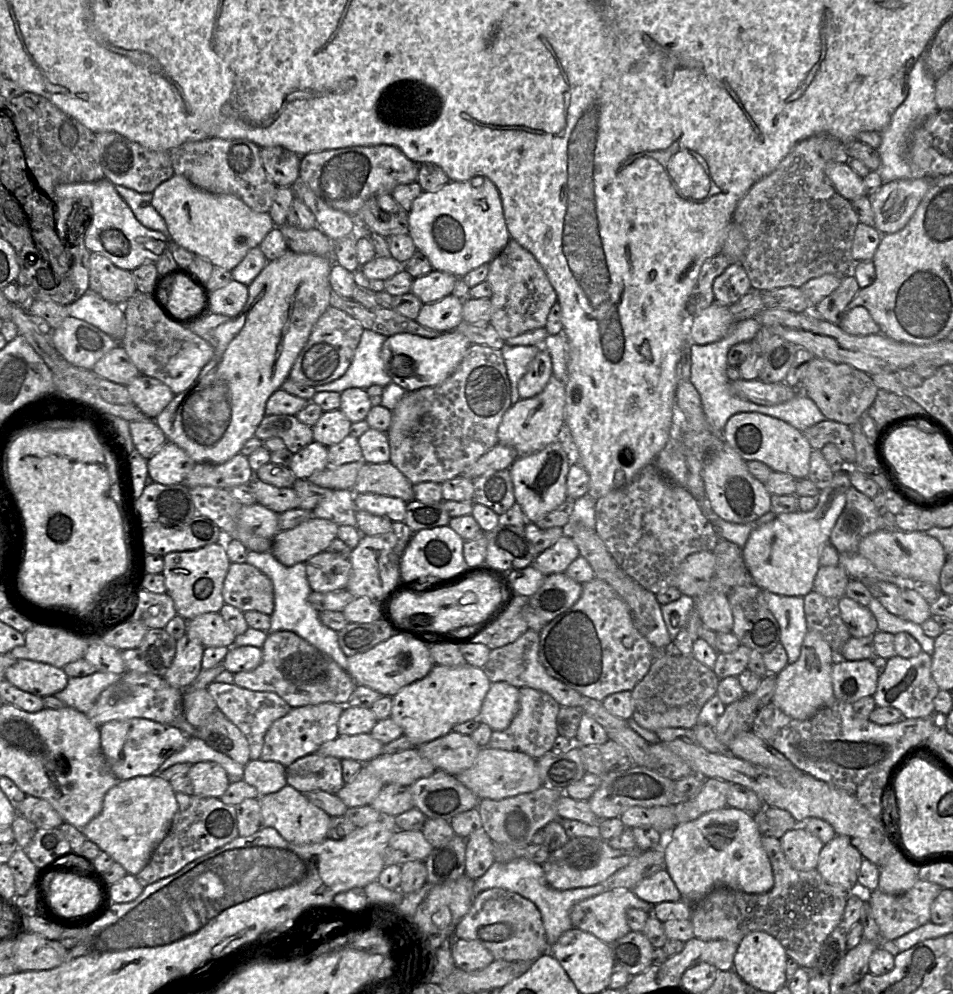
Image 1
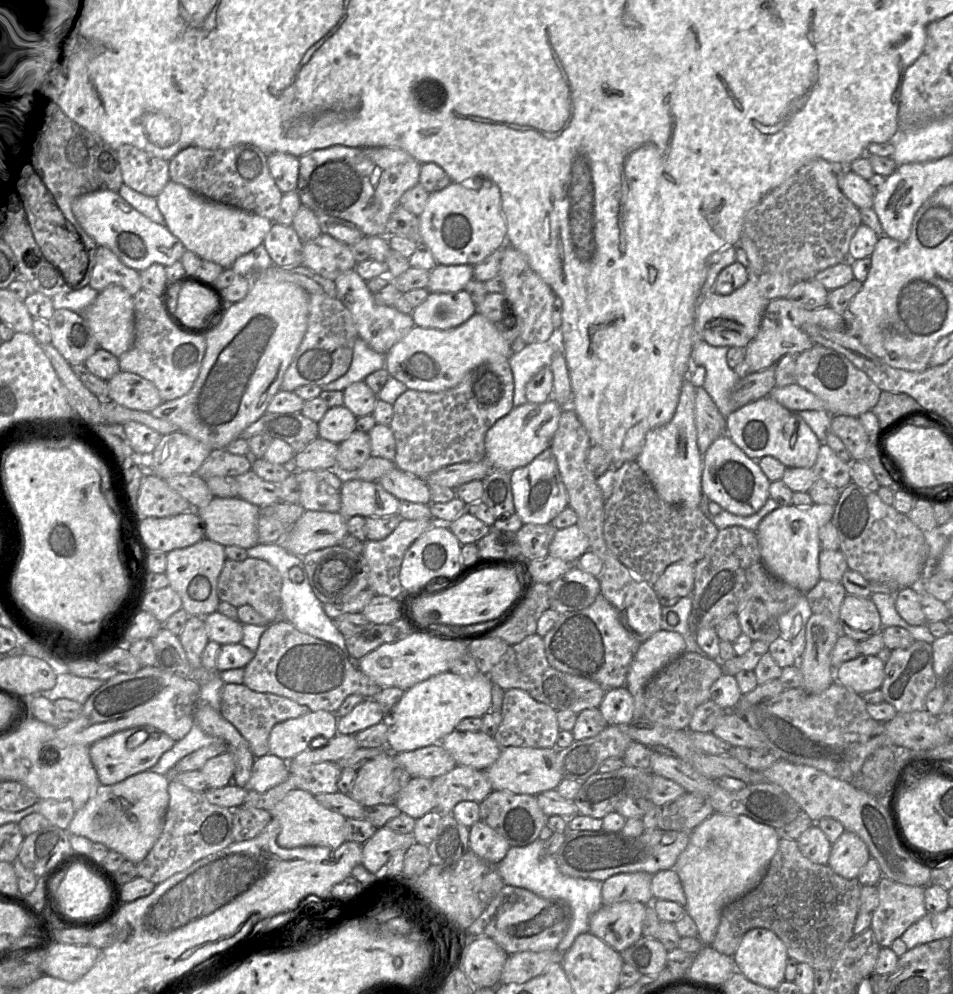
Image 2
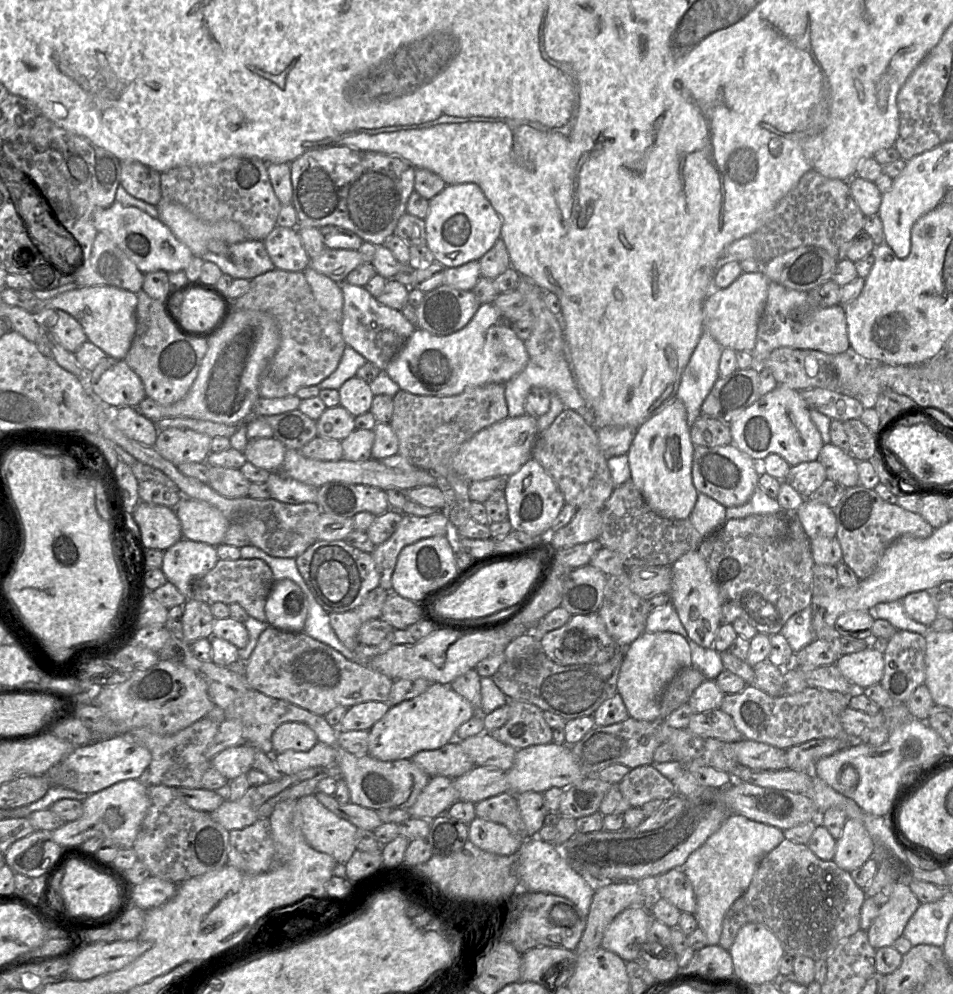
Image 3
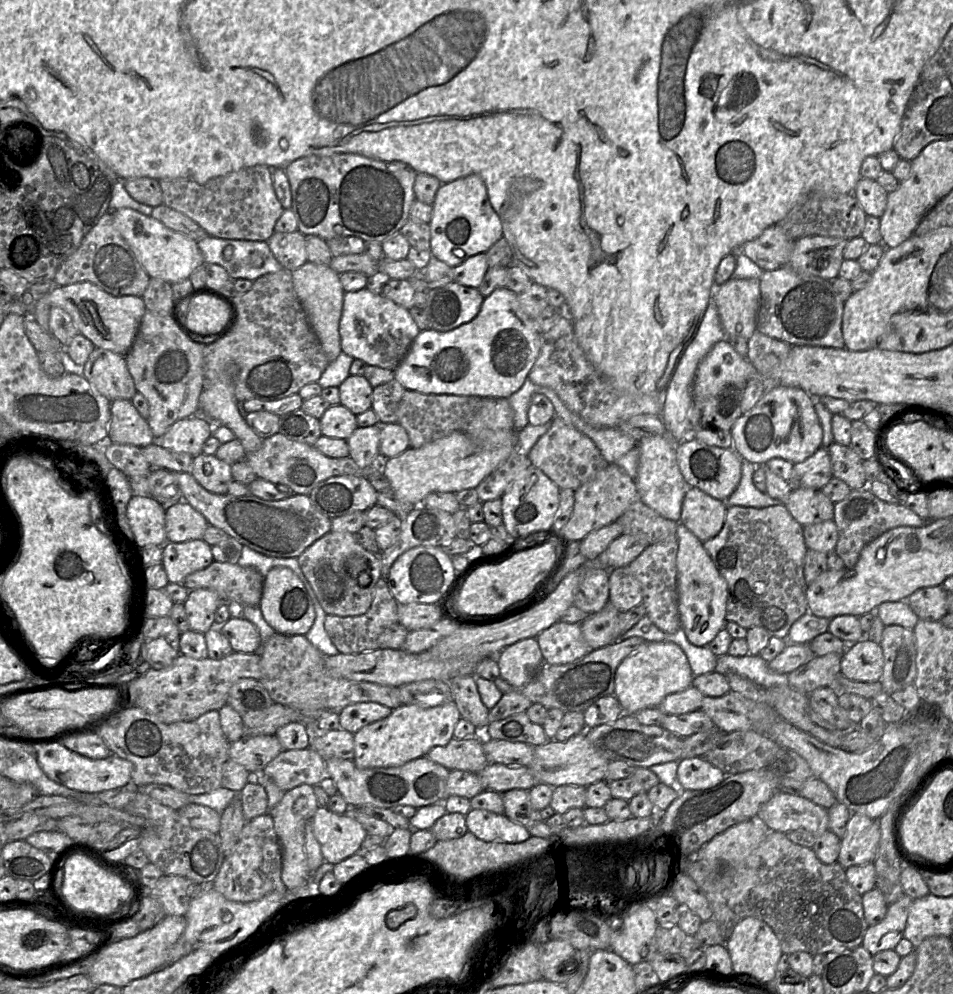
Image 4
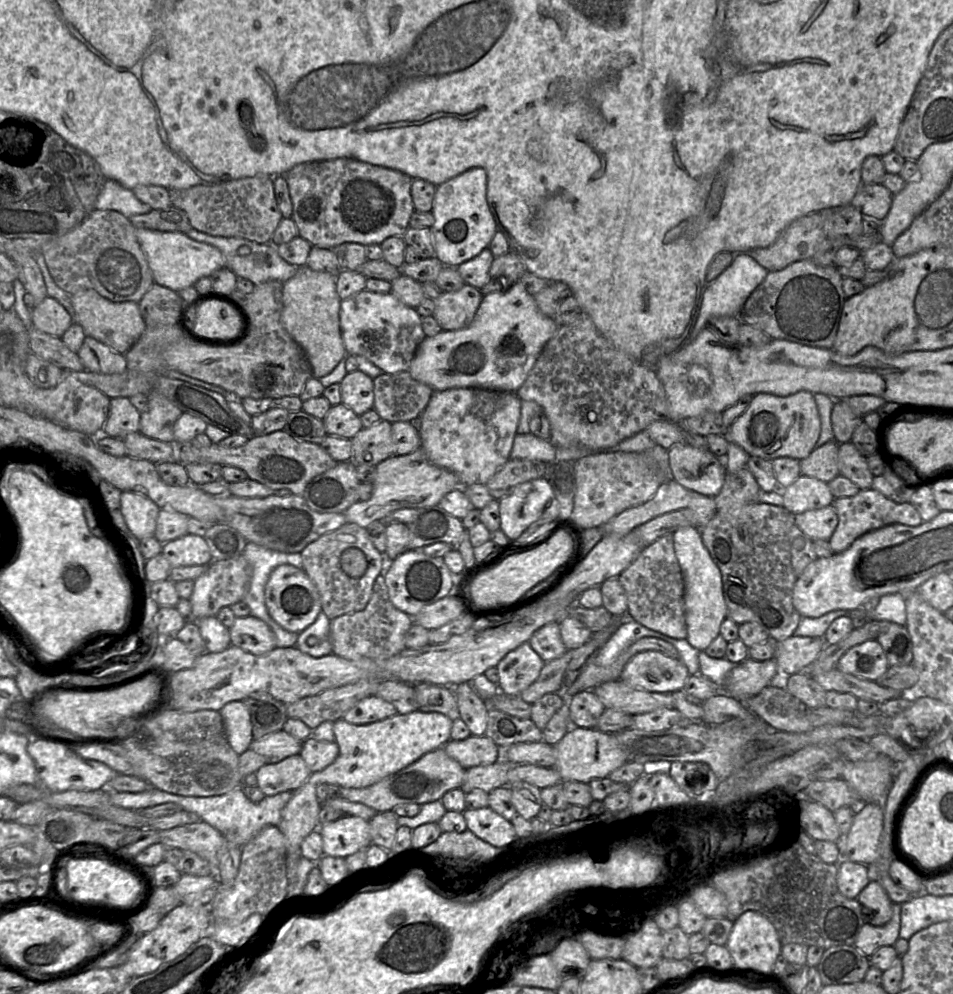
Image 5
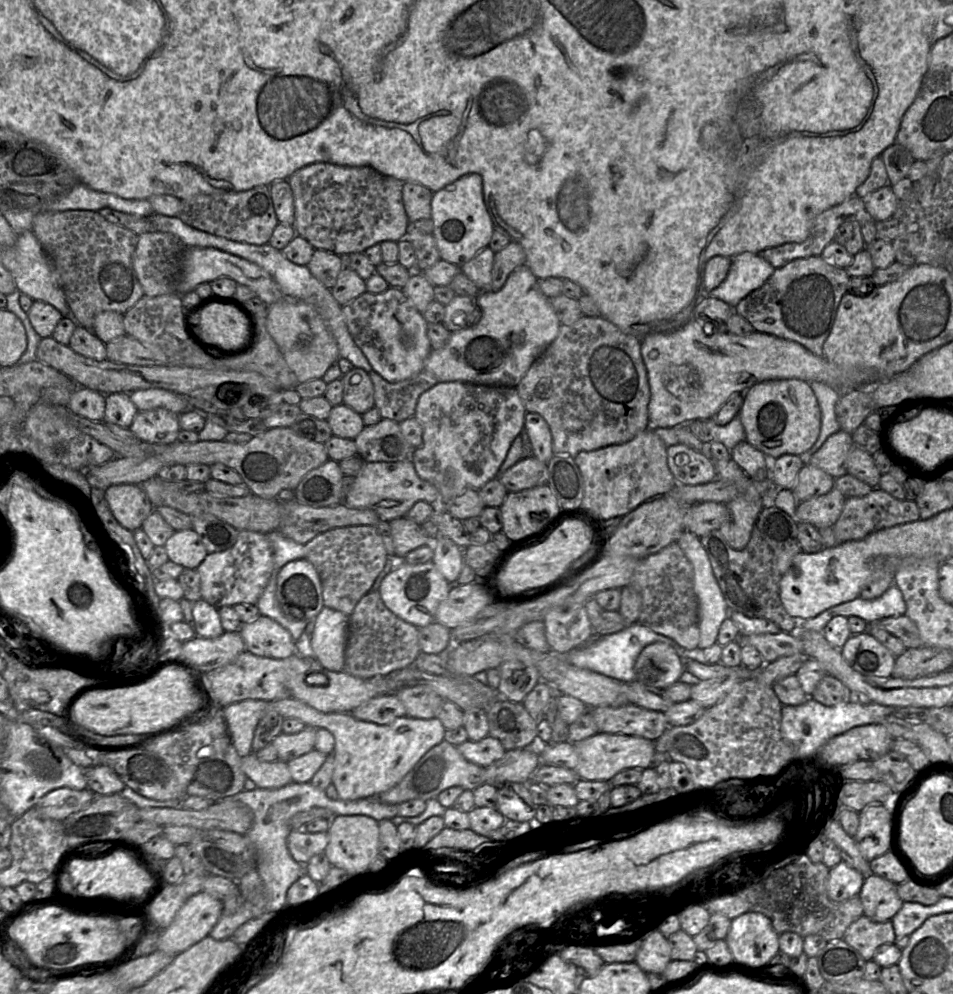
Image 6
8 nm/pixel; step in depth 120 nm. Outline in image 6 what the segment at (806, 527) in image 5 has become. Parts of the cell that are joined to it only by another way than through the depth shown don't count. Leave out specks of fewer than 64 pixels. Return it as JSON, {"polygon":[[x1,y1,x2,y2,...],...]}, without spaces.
{"polygon":[[834,488,827,494,810,498,798,504,796,520,817,529,830,528,838,521,847,497]]}

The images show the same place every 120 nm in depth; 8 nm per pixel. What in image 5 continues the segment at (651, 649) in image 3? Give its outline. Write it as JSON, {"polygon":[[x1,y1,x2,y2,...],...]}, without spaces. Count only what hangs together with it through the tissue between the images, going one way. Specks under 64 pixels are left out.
{"polygon":[[643,651,625,664,619,679,632,688,672,694,684,688,689,676,681,660,658,651]]}

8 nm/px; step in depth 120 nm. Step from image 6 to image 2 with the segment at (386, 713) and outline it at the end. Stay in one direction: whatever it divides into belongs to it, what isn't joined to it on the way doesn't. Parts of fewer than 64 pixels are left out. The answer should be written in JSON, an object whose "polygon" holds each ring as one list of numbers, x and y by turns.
{"polygon":[[365,699,351,712,338,718,337,732,355,735,366,728,380,723,385,716,382,707,374,699]]}

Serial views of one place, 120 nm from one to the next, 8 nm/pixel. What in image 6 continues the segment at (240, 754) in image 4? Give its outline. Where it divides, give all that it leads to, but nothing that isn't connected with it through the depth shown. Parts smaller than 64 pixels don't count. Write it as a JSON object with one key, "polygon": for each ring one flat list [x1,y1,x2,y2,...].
{"polygon":[[305,726,296,734,280,733,273,740,278,755,278,760,288,762,294,758,302,756,314,749,316,741,316,728]]}

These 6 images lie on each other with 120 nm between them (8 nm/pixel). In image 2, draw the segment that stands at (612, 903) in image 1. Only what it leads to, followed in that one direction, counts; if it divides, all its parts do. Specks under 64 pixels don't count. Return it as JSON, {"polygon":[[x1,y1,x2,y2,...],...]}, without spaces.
{"polygon":[[637,901,603,905,590,918,589,932,617,952,622,952,642,935,646,905]]}

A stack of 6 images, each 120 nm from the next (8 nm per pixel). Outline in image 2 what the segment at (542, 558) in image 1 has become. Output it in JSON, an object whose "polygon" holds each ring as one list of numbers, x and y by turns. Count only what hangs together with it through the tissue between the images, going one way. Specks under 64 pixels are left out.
{"polygon":[[577,524,557,530,549,545,550,556,569,563,576,563,588,550,588,539]]}

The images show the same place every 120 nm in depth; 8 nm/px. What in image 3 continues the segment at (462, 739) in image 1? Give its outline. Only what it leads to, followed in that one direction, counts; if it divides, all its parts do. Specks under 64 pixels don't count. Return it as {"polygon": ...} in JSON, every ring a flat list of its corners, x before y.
{"polygon":[[490,732,460,741,463,750,475,766,508,771,514,764,517,749,494,739]]}

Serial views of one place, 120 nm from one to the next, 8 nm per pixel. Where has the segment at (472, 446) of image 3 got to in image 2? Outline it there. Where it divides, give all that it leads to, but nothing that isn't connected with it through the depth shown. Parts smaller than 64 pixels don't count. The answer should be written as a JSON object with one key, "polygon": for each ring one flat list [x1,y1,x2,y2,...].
{"polygon":[[549,398,544,403,526,402,523,405,514,407,507,415,497,420,485,435,485,459,491,464,492,470,512,472,517,468,528,465,536,456,550,446,557,430,561,413,561,408,557,402]]}

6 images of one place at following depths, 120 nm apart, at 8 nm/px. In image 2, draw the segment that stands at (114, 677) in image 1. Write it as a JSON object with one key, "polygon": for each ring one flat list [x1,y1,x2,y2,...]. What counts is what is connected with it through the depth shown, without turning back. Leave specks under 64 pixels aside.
{"polygon":[[66,666,59,667,55,686,36,695,41,695,51,701,70,699,84,704,89,696,104,683,105,681,100,679,75,676,67,671]]}

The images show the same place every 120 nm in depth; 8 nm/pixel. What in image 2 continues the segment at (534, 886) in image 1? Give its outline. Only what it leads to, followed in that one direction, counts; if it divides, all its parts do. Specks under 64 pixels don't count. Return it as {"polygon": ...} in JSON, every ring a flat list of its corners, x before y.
{"polygon":[[539,838,526,846,511,846,497,868,505,885,524,888,540,897,559,900,570,906,571,923,557,946,559,952,566,952,577,936,589,932,591,916,603,906,601,897,603,882,563,874,558,867,555,855,546,852,543,841]]}

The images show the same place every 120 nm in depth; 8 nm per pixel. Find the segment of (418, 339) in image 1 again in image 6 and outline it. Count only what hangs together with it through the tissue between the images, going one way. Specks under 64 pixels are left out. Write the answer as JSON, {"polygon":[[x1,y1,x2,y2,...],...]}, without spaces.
{"polygon":[[523,265,515,269,498,291,483,290,477,296,481,309,479,321,466,329,451,332,448,343,436,350,431,350,424,369,434,374,439,382,461,381,467,383,516,387,534,361,556,339,561,322,551,303,540,290,538,278]]}

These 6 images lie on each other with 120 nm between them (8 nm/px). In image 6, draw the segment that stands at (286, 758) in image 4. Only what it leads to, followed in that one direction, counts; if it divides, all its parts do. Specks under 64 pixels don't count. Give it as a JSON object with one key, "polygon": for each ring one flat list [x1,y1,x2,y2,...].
{"polygon":[[250,753,242,757,241,768,258,788,276,789,292,782,287,763,281,760,264,762]]}

